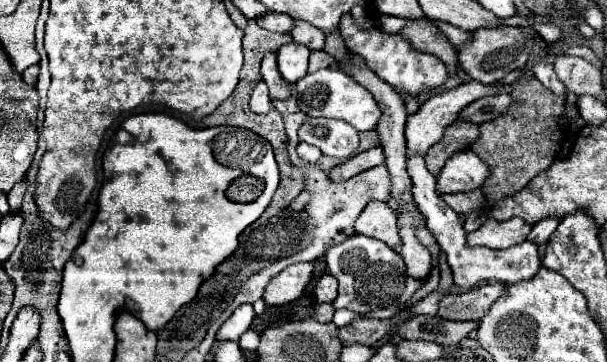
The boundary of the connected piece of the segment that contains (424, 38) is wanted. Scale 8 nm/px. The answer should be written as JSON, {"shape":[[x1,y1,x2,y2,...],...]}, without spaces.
{"shape":[[409,20,409,24,401,30,403,38,407,38,415,48,423,52,431,52,446,64,448,74,456,76,457,74,457,52,453,44,445,38,445,34,433,26,429,20]]}

